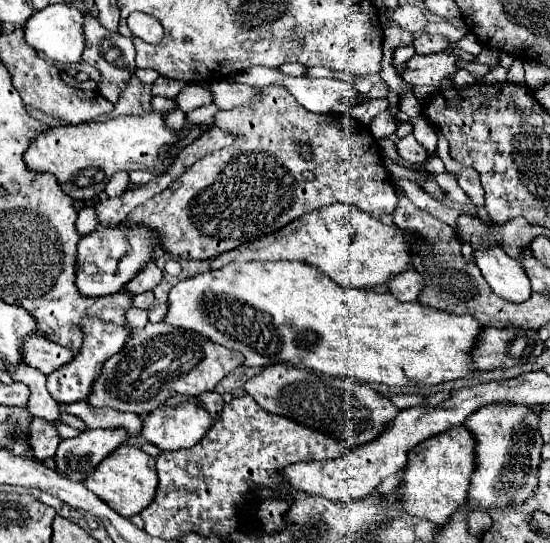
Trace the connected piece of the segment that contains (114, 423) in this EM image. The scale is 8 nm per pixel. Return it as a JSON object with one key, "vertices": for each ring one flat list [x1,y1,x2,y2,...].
{"vertices":[[86,399,78,401,78,403,68,403,68,405,58,405,60,411,68,413,68,415,76,415,80,417,88,429,108,429,108,427,126,427,126,431,130,431,132,439,140,437,140,417,138,415,130,415,124,411,114,411,110,407,90,407,90,403,86,403]]}

